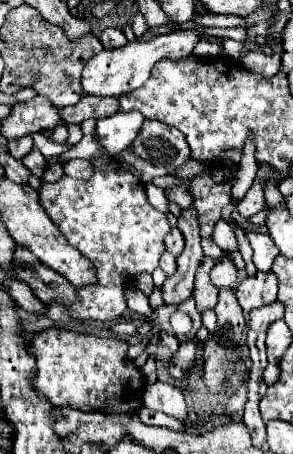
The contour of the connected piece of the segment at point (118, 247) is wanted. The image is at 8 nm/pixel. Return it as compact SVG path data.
M110 159L108 165L95 169L94 175L86 181L62 177L56 183L44 183L40 201L64 237L84 257L94 261L98 273L96 285L76 289L76 305L70 309L60 303L48 305L48 317L56 323L66 323L70 319L112 321L120 317L126 309L126 285L130 285L134 275L142 271L152 273L158 267L158 259L166 249L164 235L170 229L166 215L148 203L140 177L126 171L120 161Z

